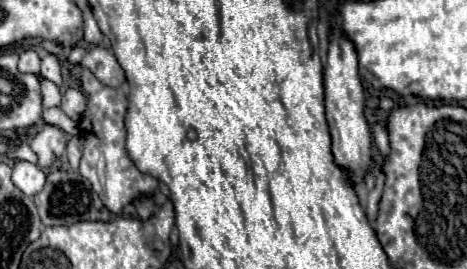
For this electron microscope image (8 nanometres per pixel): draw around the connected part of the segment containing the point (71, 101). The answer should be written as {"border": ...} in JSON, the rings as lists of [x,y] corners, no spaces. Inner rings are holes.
{"border":[[[68,88],[62,96],[62,110],[72,118],[72,120],[80,120],[80,116],[86,110],[86,98],[80,92],[80,88]]]}

